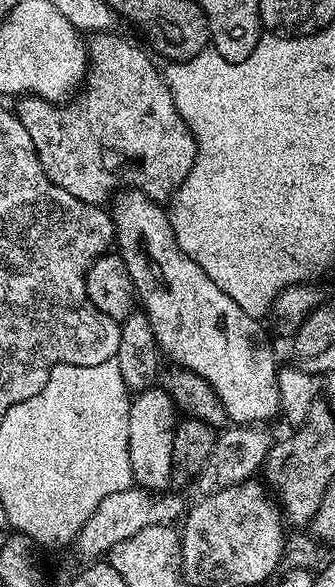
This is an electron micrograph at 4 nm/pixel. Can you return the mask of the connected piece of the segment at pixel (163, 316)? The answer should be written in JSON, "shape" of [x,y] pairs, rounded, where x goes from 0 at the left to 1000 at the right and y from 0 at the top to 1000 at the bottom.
{"shape":[[[367,320],[337,337],[340,407],[346,429],[370,441],[382,468],[400,484],[400,497],[436,542],[454,550],[454,564],[472,579],[472,593],[519,613],[522,624],[597,639],[645,666],[669,687],[675,709],[699,721],[806,721],[836,704],[830,687],[833,617],[818,617],[818,595],[794,583],[794,567],[770,560],[773,549],[710,521],[525,414],[519,390],[507,385],[507,365],[475,344],[454,341],[412,322]]]}

